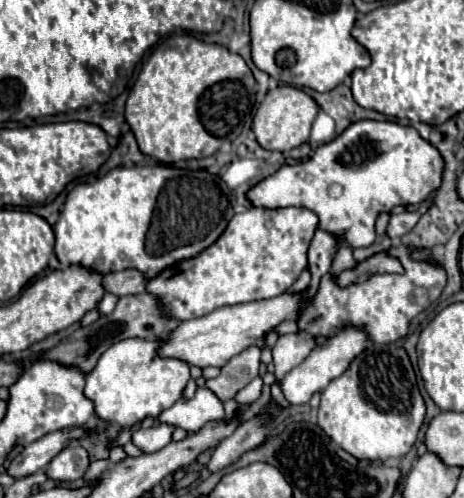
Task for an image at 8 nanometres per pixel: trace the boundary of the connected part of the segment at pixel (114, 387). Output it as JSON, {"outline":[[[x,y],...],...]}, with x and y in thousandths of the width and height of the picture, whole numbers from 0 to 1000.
{"outline":[[[269,681],[239,693],[188,753],[183,797],[205,813],[205,837],[235,853],[282,857],[317,837],[338,837],[364,821],[390,793],[412,761],[407,733],[381,721],[338,717],[338,685]]]}

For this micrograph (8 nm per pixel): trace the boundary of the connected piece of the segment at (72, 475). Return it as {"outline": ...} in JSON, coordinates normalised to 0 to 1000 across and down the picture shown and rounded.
{"outline":[[[149,894],[106,926],[93,950],[101,954],[101,962],[114,966],[162,966],[183,954],[188,938],[192,938],[188,906],[170,894]]]}

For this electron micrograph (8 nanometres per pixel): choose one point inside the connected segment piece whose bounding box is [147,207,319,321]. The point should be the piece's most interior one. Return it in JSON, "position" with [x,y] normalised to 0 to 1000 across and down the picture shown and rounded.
{"position":[565,506]}

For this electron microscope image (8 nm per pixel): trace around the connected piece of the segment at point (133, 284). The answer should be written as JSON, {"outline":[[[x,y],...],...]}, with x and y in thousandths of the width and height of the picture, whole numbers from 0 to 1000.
{"outline":[[[269,540],[252,548],[235,548],[222,556],[222,580],[231,588],[244,588],[252,596],[282,592],[282,588],[308,588],[313,584],[313,560],[291,540]]]}

